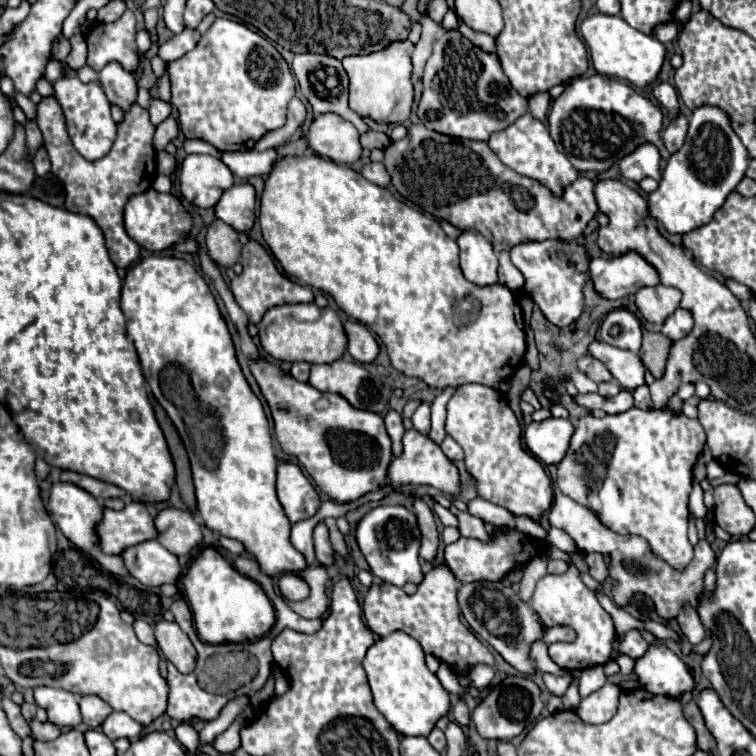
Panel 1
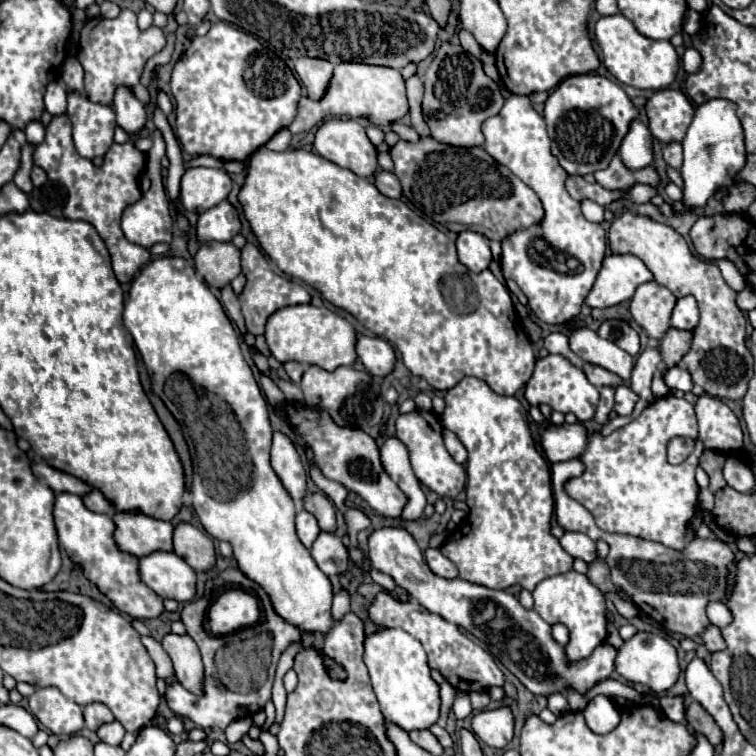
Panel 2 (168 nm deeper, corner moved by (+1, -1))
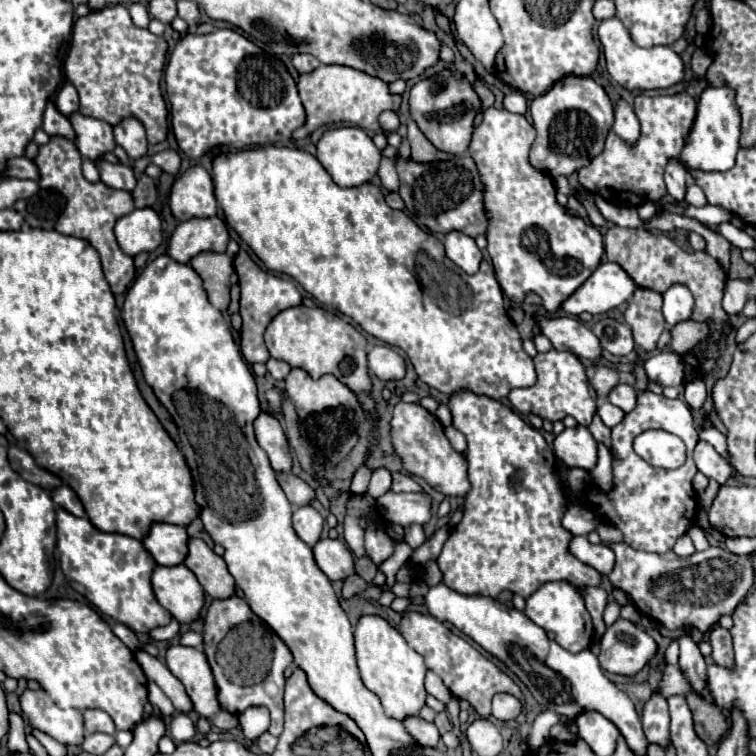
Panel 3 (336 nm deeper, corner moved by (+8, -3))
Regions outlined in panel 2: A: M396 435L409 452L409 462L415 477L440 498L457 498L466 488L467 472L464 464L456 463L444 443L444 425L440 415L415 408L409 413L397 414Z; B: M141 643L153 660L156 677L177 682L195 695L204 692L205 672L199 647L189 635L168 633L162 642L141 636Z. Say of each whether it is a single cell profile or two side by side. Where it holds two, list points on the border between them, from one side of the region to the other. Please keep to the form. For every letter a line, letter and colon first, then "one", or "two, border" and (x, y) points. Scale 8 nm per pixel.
A: one
B: two, border (162, 642), (161, 646), (172, 663), (175, 678)

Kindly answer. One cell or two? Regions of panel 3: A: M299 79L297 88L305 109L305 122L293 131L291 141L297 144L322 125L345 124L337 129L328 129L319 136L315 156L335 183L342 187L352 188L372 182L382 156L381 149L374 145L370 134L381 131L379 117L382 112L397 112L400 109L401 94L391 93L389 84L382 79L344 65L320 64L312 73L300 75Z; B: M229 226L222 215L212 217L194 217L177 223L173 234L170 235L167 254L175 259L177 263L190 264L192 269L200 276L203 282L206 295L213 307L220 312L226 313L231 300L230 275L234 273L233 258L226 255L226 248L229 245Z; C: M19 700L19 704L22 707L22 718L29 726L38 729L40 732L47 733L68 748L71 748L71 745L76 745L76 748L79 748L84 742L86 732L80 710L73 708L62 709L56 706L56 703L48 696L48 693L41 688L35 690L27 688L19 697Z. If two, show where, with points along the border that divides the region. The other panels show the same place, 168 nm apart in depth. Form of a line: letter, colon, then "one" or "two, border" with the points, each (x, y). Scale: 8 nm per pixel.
A: two, border (345, 125), (357, 125), (370, 133)
B: two, border (224, 252), (204, 250), (198, 253), (189, 263)
C: one

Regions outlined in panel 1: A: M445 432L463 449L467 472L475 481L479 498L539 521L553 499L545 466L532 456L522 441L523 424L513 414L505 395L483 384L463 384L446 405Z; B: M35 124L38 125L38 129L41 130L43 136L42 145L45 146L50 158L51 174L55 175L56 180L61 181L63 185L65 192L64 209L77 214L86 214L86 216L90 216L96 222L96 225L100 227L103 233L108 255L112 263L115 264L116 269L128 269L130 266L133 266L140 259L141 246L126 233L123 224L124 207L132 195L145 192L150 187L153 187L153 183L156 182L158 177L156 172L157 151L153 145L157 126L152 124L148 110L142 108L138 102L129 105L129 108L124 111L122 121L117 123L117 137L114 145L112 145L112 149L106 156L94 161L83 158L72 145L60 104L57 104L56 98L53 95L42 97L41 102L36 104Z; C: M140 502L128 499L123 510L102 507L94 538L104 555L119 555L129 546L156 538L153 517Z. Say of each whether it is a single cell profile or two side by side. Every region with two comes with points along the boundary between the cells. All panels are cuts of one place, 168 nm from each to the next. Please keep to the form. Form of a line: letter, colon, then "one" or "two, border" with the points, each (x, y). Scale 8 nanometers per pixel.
A: one
B: one
C: one

